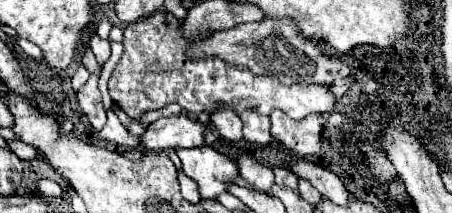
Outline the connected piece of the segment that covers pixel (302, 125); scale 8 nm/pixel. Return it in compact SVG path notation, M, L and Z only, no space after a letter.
M281 110L271 114L271 136L299 156L313 156L321 148L321 122L311 114L305 120L291 120Z

